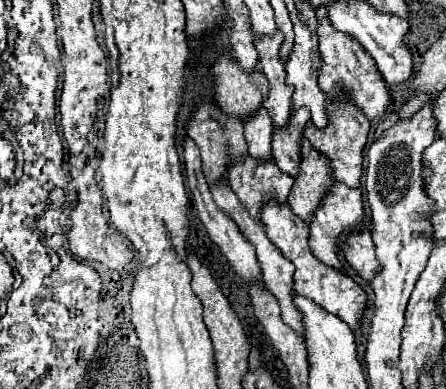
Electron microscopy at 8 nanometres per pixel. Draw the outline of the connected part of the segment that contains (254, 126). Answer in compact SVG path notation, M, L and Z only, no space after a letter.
M264 108L244 122L244 136L252 158L260 162L272 158L272 134L274 134L274 122L270 120L270 114Z

